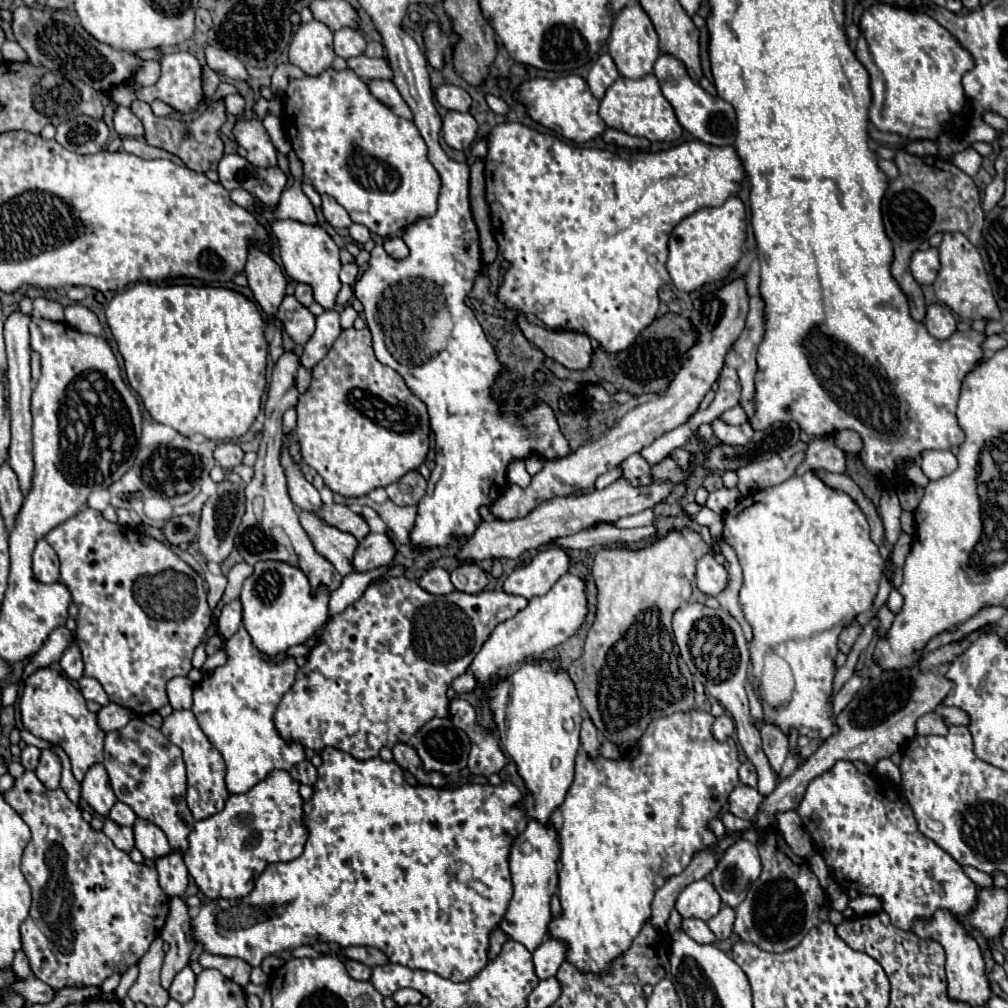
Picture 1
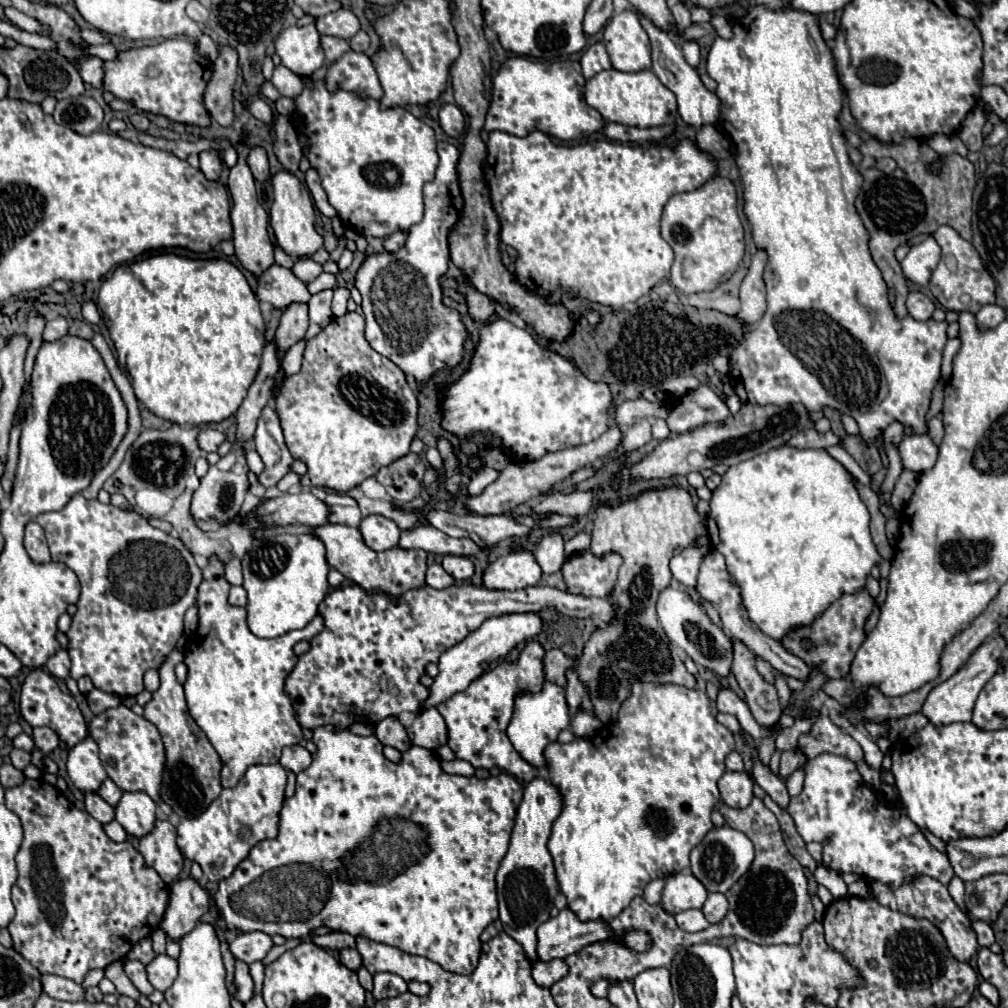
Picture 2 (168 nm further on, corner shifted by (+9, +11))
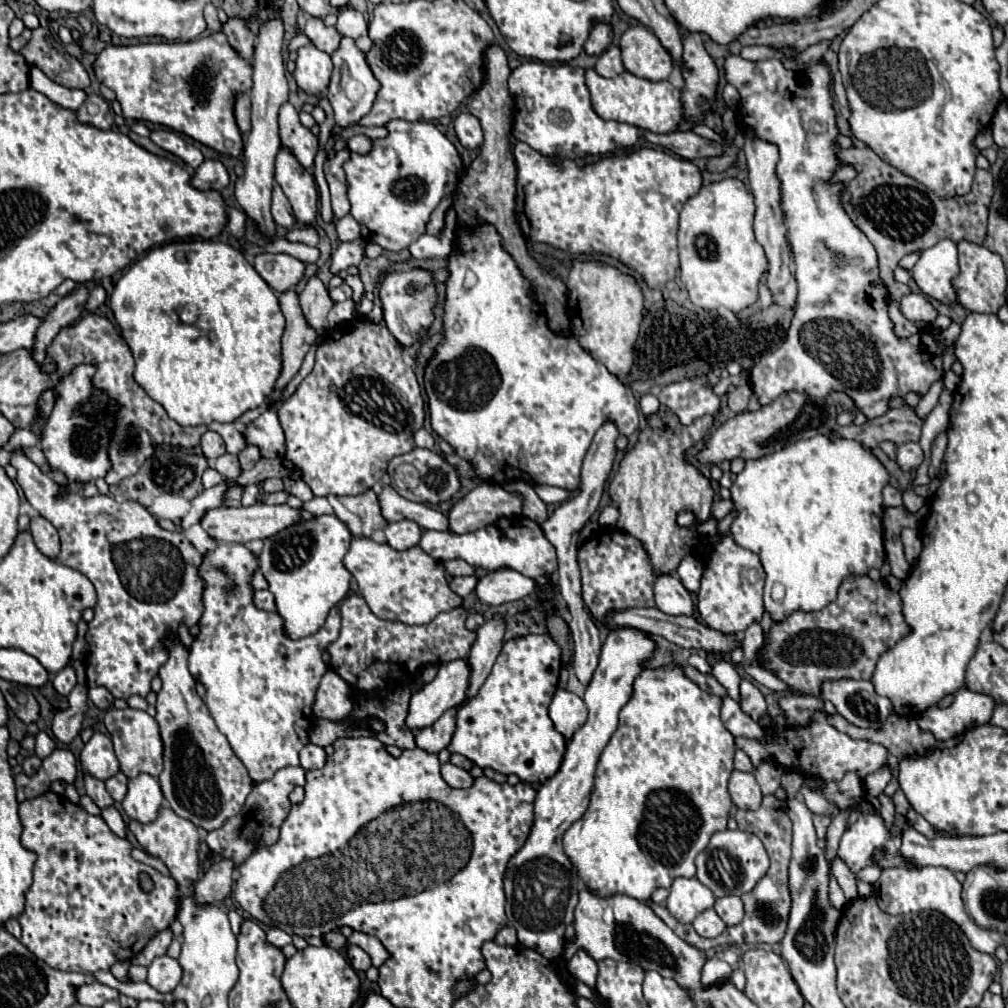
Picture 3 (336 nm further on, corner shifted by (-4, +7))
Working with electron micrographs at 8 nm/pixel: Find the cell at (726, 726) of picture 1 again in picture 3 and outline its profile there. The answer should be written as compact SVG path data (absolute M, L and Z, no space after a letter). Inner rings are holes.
M741 680L739 706L741 706L741 710L743 710L747 716L751 716L755 722L759 722L761 718L769 716L763 694L761 694L749 680Z

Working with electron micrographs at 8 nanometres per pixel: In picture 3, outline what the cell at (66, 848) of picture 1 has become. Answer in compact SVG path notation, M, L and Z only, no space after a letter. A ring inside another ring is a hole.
M45 792L21 802L19 816L23 822L21 844L37 854L33 884L25 894L25 910L19 916L23 928L21 944L25 944L39 960L63 972L95 974L97 970L109 970L119 960L131 960L157 932L167 930L175 922L181 900L177 882L171 876L133 860L133 844L115 836L101 816L87 814L79 804L73 804L69 798L55 792ZM141 874L147 874L153 880L153 890L141 888Z

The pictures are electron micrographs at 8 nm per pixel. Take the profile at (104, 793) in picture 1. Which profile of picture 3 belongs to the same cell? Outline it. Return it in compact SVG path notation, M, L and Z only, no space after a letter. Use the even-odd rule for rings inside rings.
M95 732L91 736L91 740L81 750L79 760L83 772L95 776L97 780L107 780L119 772L119 762L113 752L111 738L101 732Z

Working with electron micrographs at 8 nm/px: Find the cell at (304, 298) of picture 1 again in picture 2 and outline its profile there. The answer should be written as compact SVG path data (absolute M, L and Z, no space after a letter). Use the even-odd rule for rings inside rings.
M296 260L296 264L294 264L294 268L292 268L292 272L302 280L302 282L312 282L320 272L322 272L322 264L318 264L318 262L314 262L314 260Z

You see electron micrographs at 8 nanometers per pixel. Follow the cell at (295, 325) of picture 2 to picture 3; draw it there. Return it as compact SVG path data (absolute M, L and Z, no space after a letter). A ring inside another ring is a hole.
M311 278L305 286L305 290L299 294L299 304L303 310L303 316L311 328L321 332L325 328L327 314L333 306L327 288L321 284L319 278Z

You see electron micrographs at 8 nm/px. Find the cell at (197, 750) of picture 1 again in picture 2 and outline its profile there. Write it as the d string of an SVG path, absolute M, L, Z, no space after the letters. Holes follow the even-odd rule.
M172 650L164 658L164 664L160 664L160 668L158 668L160 688L156 692L152 692L152 700L144 706L144 718L150 720L152 724L156 724L156 728L162 736L162 742L164 742L166 764L164 764L164 774L162 774L160 798L180 818L196 818L222 792L222 786L220 786L222 760L188 712L186 698L184 698L184 688L176 680L176 674L174 674L174 668L176 668L176 664L182 662L182 658L184 658L182 652Z

